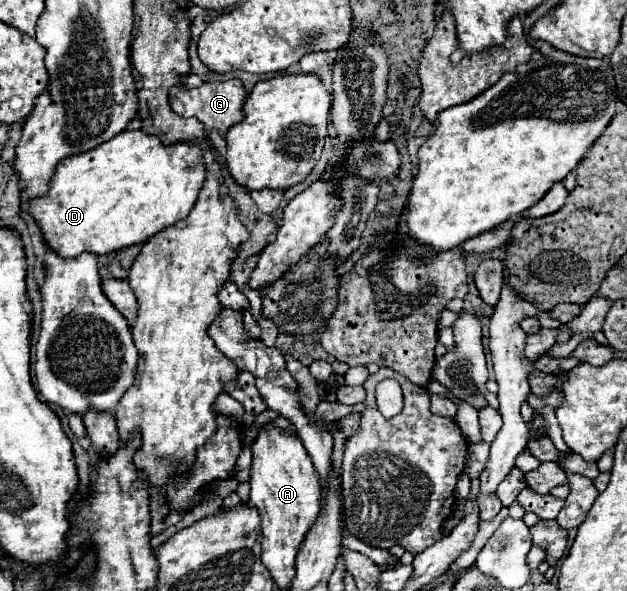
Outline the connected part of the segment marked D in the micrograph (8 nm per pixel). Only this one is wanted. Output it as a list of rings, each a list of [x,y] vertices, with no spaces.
[[[127,129],[91,151],[63,159],[55,169],[47,195],[31,201],[29,213],[41,227],[47,245],[57,255],[77,257],[83,251],[105,255],[135,243],[145,243],[157,231],[163,231],[163,227],[185,219],[199,195],[205,175],[203,151],[197,143],[177,141],[173,145],[161,145],[157,135]]]

